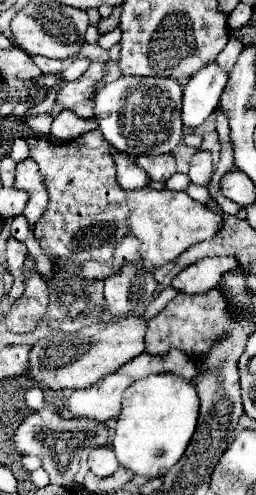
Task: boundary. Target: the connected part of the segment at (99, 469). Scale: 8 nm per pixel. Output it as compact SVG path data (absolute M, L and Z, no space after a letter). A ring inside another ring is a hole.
M93 448L89 454L89 468L93 474L105 478L119 468L119 462L111 448Z

